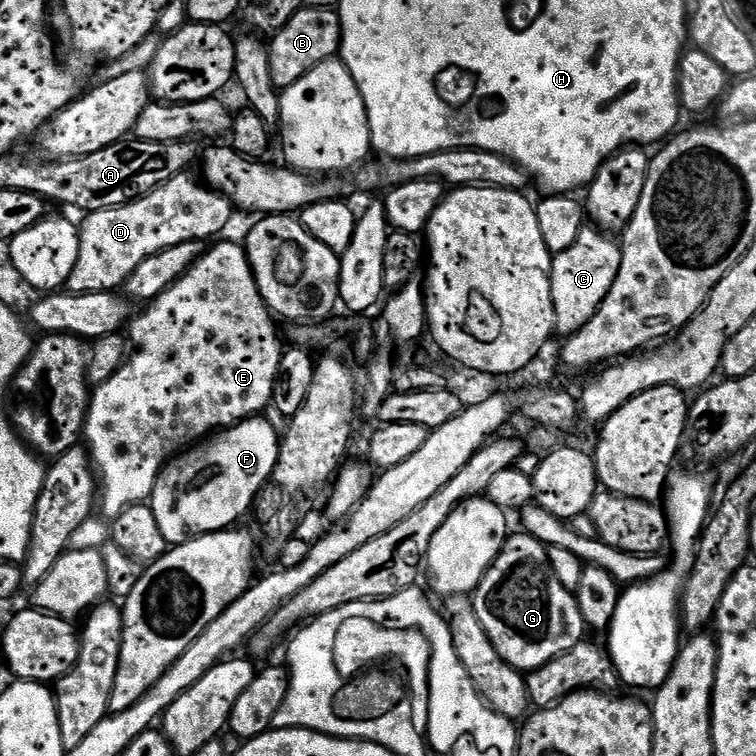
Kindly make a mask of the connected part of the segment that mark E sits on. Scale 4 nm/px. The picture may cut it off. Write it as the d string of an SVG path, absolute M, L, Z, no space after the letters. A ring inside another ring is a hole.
M213 243L211 245L213 248L209 247L204 255L198 257L158 299L151 301L145 307L148 309L137 320L135 317L127 325L126 340L130 345L130 351L127 353L124 365L118 370L118 374L114 374L114 378L95 385L91 393L83 439L86 441L88 454L92 457L92 466L98 477L98 508L99 511L105 512L103 513L105 517L115 518L130 506L151 501L156 479L173 456L213 435L214 430L232 428L235 424L241 424L243 420L259 417L271 405L274 382L278 378L278 366L286 351L285 345L280 345L280 332L276 329L277 321L258 290L258 282L252 273L247 251L241 245L239 248L236 244L215 244Z

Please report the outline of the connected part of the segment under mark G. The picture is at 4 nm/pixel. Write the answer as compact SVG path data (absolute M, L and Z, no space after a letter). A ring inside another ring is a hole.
M527 534L509 535L504 541L502 550L497 554L491 568L484 574L484 581L476 587L471 597L471 611L475 612L478 622L488 632L490 642L502 654L502 658L512 668L525 674L546 666L551 660L571 652L581 643L582 637L576 629L581 623L580 605L577 597L568 592L558 582L554 570L550 566L548 545L538 542L538 538Z

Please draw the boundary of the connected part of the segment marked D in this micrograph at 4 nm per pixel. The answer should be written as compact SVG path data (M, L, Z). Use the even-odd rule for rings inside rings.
M192 174L170 178L162 186L117 208L87 213L79 225L80 253L68 278L67 291L78 294L116 292L150 254L182 246L182 242L211 241L232 220L234 205Z

